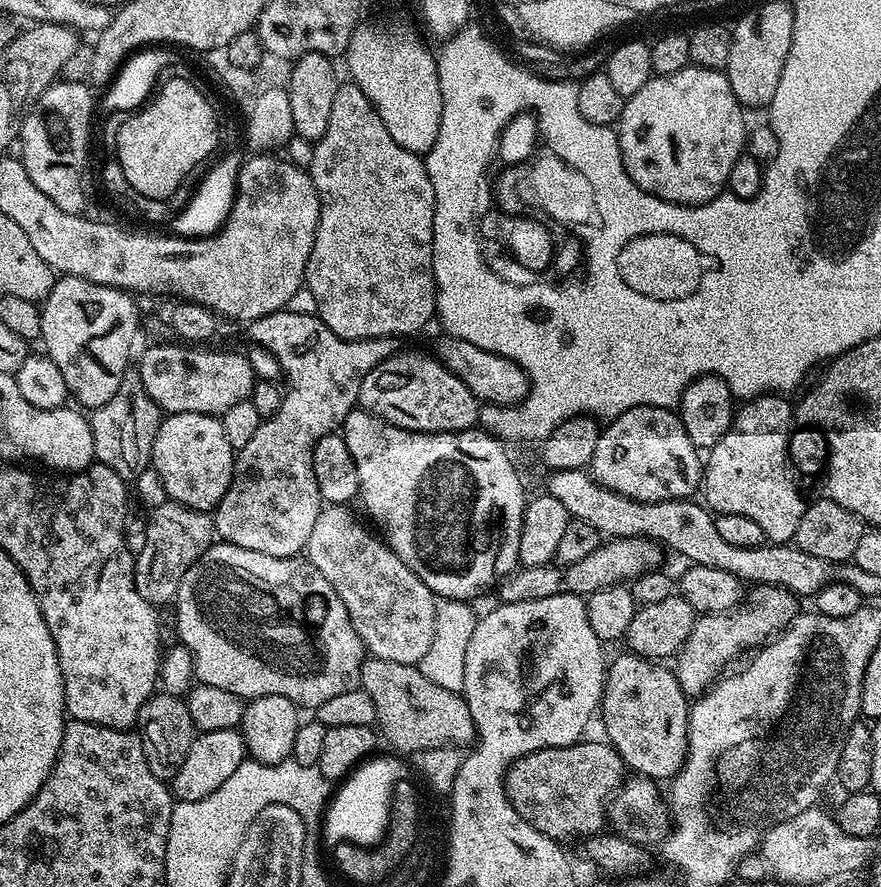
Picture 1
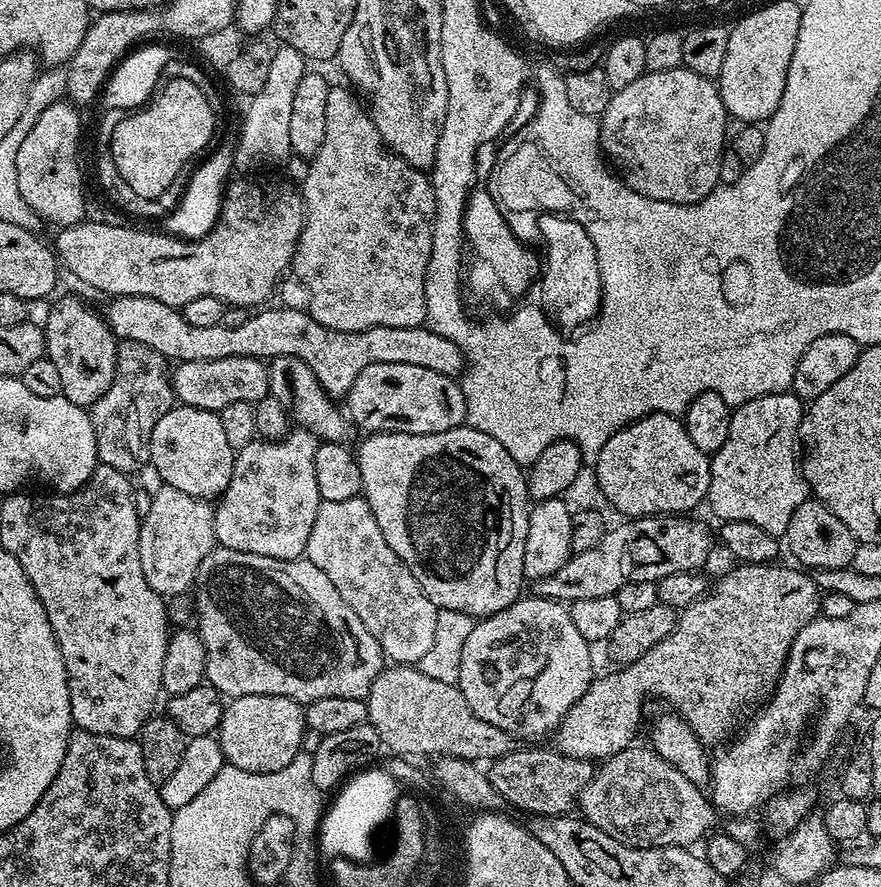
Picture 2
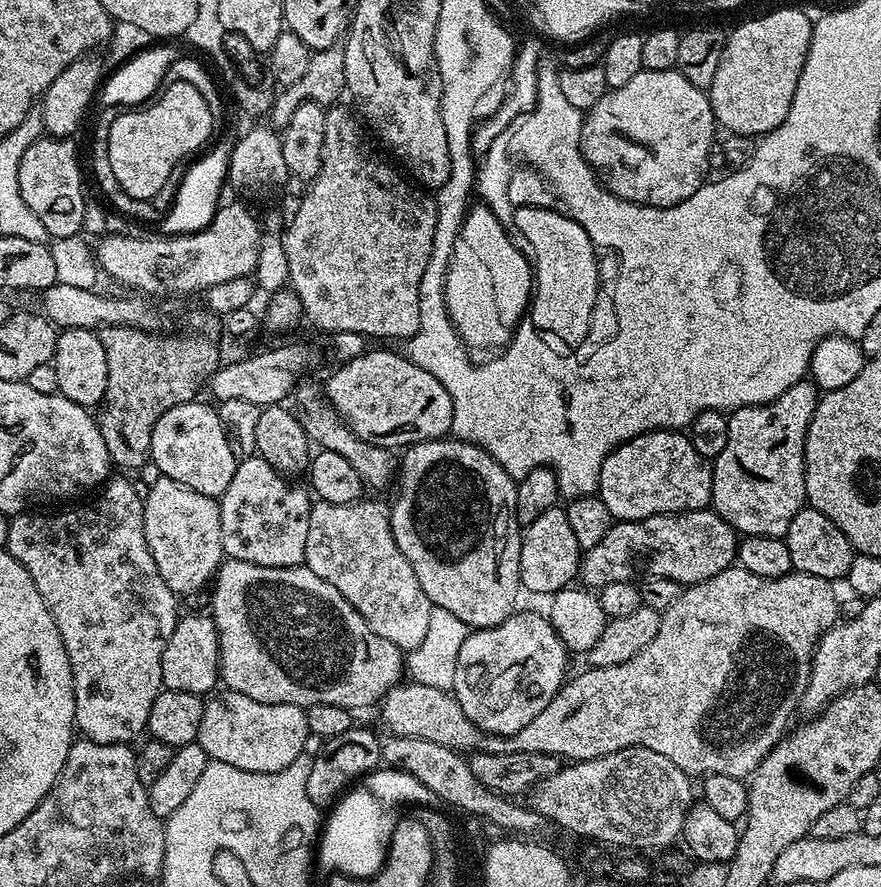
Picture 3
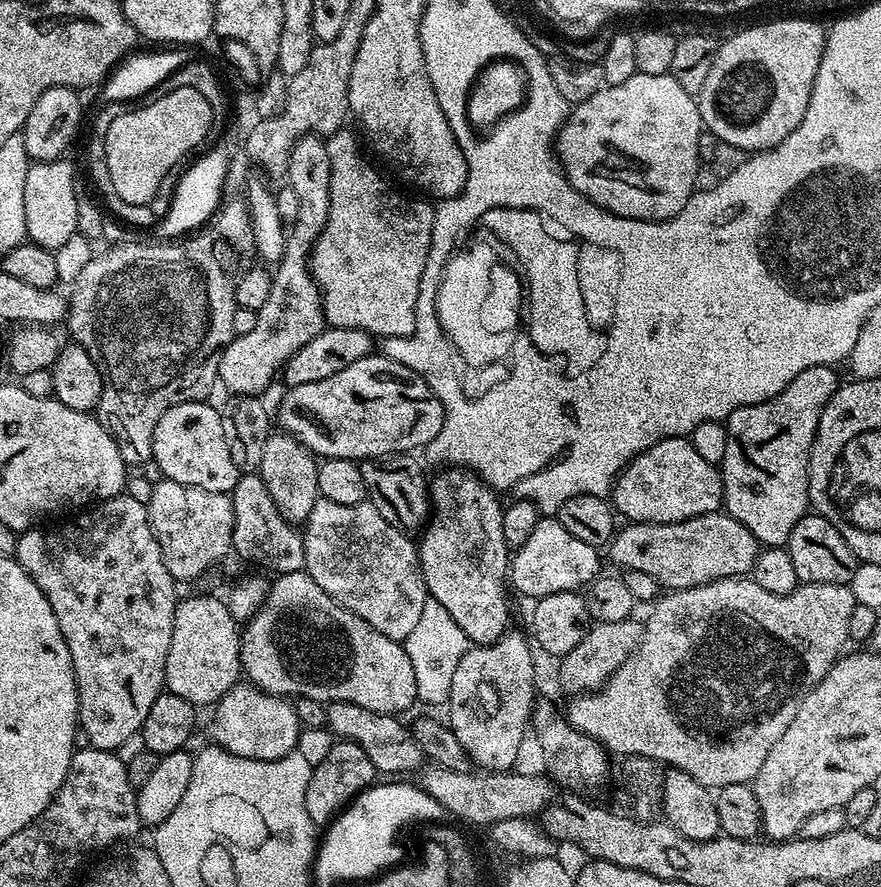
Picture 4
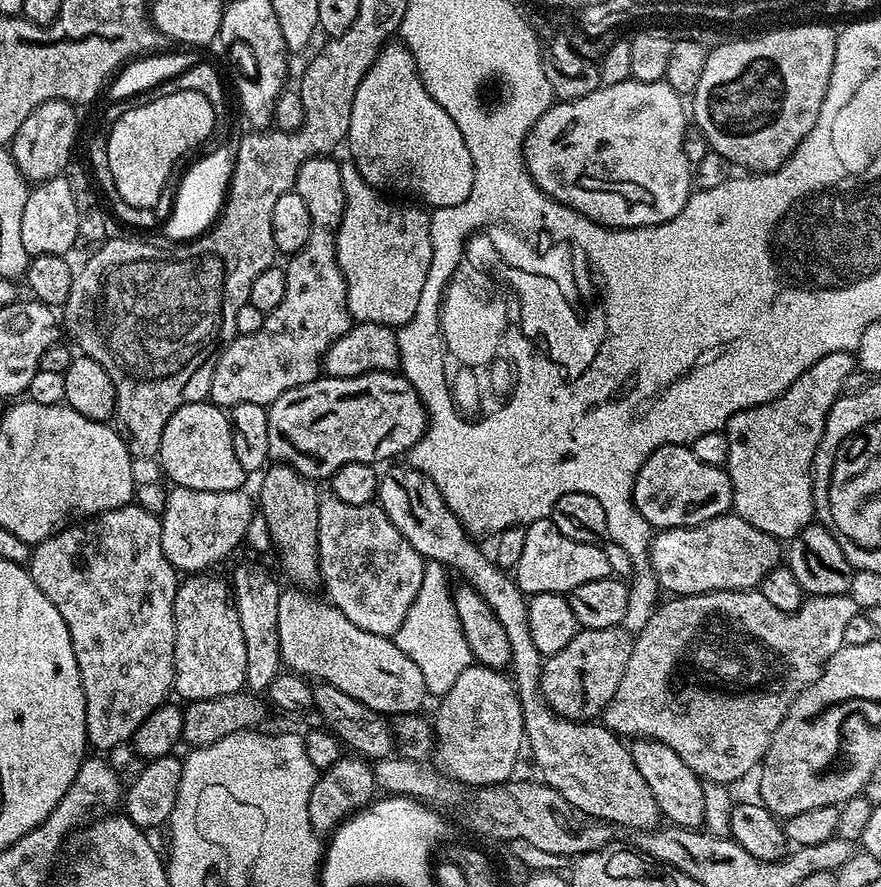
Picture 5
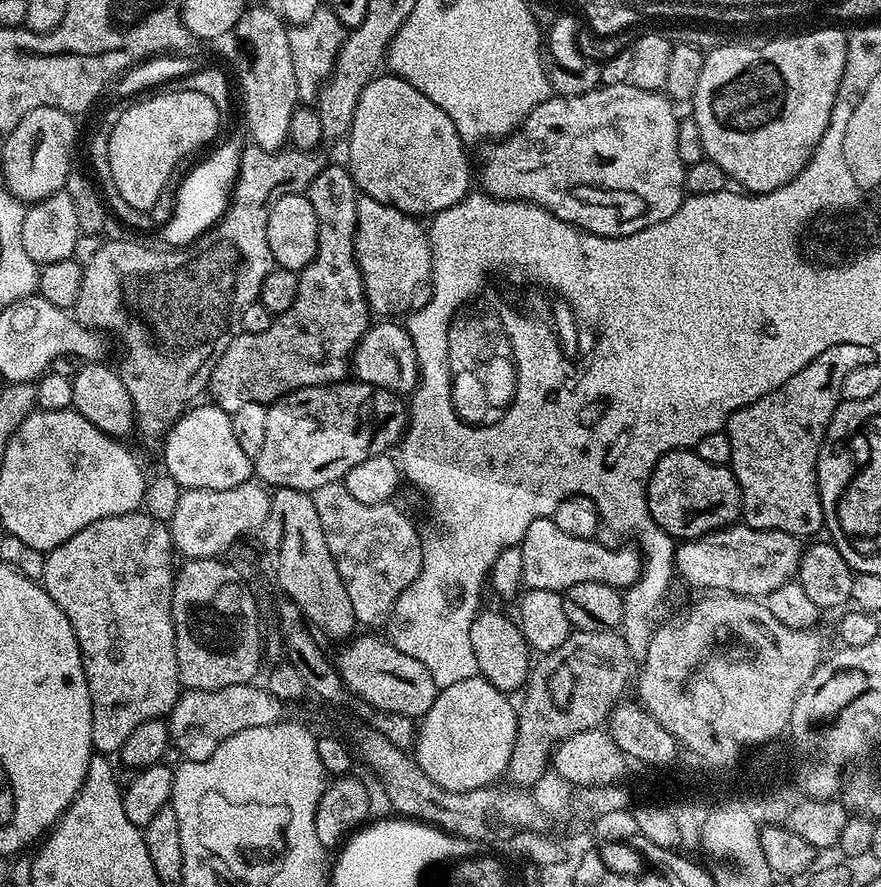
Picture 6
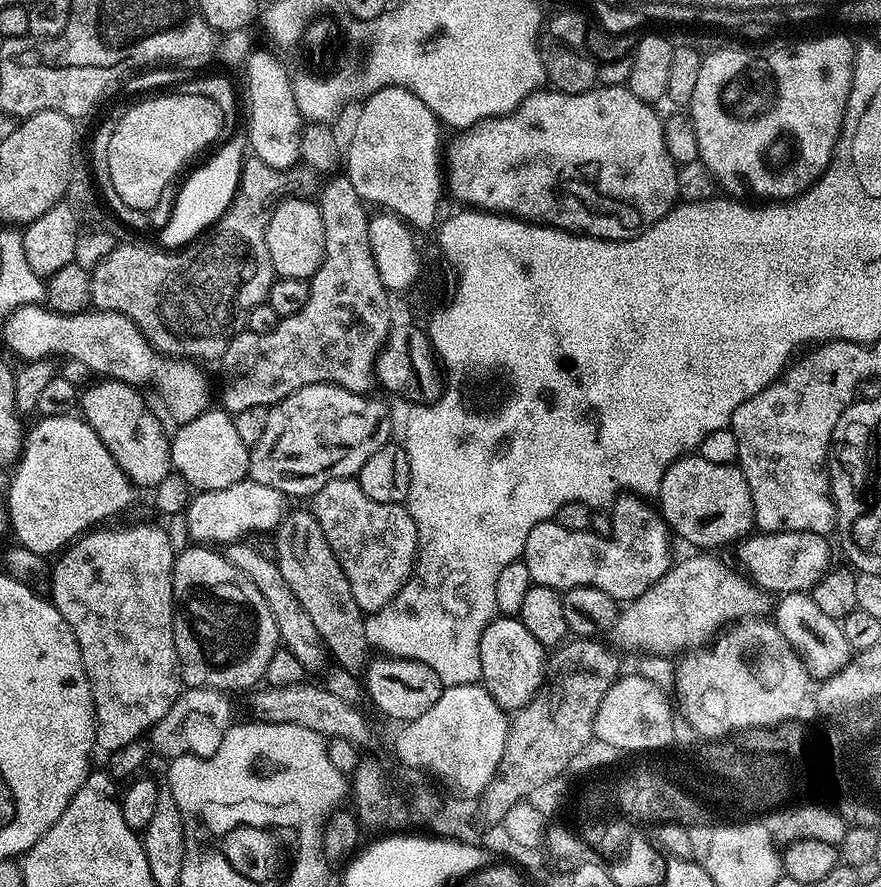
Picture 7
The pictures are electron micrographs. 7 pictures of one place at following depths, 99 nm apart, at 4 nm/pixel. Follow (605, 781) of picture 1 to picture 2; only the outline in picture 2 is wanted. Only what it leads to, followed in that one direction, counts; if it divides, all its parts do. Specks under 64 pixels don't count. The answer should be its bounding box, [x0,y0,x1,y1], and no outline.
[489,748,593,816]

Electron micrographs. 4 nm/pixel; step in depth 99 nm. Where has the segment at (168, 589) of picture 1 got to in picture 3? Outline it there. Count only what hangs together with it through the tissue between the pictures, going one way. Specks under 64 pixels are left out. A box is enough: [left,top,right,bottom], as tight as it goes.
[143,475,225,597]

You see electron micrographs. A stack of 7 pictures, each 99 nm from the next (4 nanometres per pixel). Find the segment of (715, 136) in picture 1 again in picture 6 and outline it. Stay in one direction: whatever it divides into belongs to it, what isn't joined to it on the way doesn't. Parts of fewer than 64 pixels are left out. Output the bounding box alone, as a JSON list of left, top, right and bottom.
[480,82,686,236]

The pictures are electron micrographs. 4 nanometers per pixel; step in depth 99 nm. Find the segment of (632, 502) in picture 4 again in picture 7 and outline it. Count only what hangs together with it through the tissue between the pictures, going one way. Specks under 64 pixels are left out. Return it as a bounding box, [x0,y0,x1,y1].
[658,454,756,550]

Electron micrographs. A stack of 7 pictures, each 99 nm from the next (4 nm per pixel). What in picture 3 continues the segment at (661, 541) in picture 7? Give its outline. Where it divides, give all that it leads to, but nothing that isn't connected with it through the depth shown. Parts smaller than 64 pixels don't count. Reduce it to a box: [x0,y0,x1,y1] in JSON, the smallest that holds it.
[520,506,582,594]

